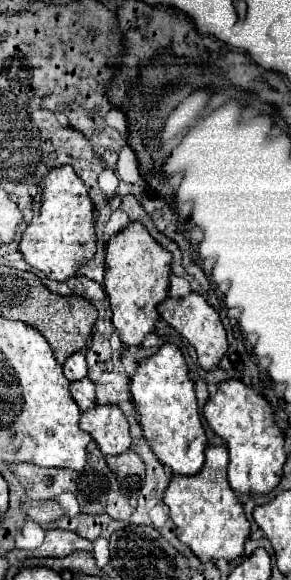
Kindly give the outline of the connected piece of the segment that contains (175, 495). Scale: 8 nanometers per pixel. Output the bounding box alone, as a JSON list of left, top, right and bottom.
[164,446,250,562]

